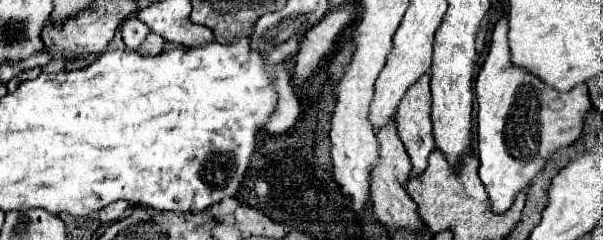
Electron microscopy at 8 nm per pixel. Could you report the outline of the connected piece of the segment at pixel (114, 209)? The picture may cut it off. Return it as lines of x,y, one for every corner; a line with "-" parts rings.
111,203
111,205
107,205
105,209
99,211
101,223
115,223
115,221
119,221
129,207
131,207
131,203

